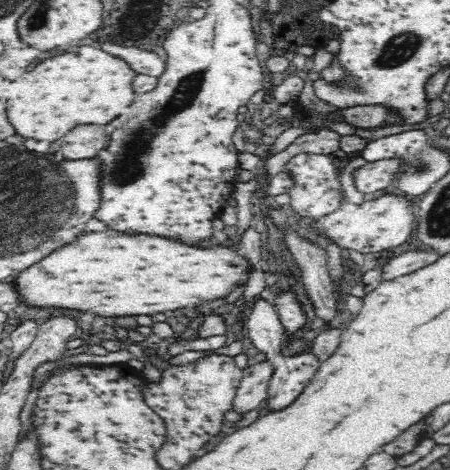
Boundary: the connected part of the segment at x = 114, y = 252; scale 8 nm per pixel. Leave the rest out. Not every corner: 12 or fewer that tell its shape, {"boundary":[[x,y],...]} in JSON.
{"boundary":[[113,229],[17,277],[31,307],[153,315],[229,295],[229,247]]}

